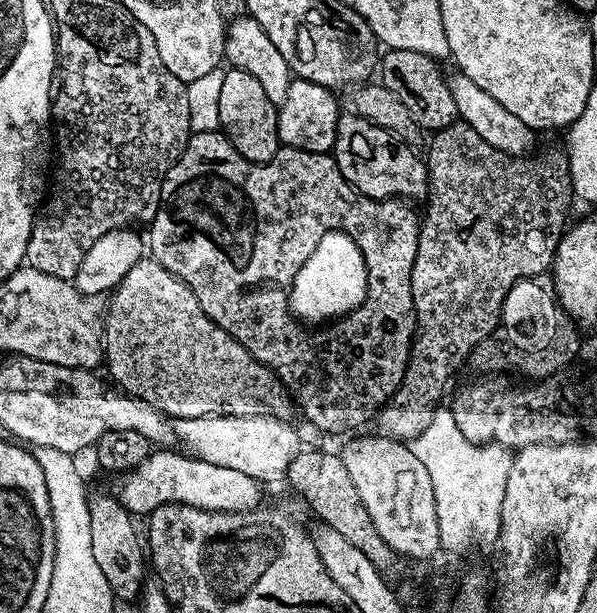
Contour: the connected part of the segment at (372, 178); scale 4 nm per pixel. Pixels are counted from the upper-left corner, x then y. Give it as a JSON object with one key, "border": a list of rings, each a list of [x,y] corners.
{"border":[[[342,115],[337,121],[337,141],[333,143],[332,155],[350,186],[370,196],[374,202],[424,197],[429,190],[429,169],[426,161],[413,153],[414,145],[398,140],[362,116],[348,115]]]}

